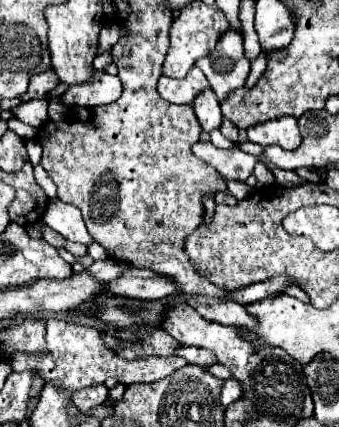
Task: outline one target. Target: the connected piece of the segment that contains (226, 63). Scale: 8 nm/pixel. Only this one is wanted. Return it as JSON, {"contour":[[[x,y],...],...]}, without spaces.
{"contour":[[[229,29],[215,45],[211,55],[197,61],[199,69],[205,73],[209,87],[219,101],[227,99],[229,93],[243,87],[249,75],[249,59],[243,55],[243,37]]]}

